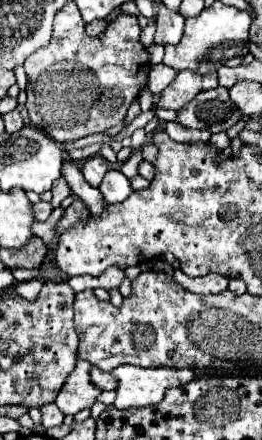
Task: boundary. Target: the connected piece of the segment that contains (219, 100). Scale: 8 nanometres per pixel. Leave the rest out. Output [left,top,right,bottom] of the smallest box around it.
[177,88,241,132]

